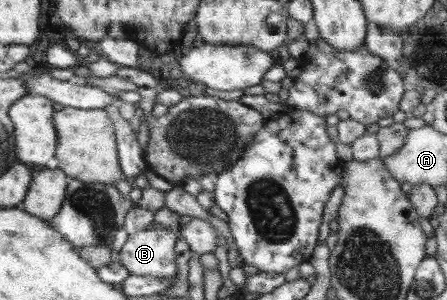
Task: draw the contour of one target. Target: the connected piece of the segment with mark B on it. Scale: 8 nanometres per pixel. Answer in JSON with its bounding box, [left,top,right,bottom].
[119,223,176,277]

